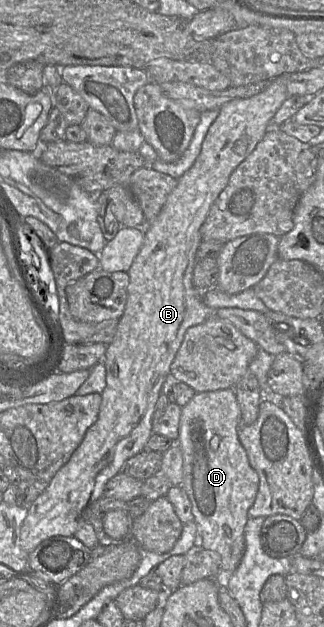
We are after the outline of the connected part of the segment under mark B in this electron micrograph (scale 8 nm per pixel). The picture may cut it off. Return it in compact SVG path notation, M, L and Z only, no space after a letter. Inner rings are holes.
M283 74L271 80L260 93L249 98L232 100L219 109L216 120L210 126L202 143L201 151L192 167L178 180L174 190L156 219L144 228L144 242L128 270L129 285L124 312L118 321L113 341L107 345L104 356L106 387L96 422L86 434L69 461L52 478L48 487L29 507L28 515L20 530L21 547L27 553L33 552L44 540L55 536L74 536L87 508L103 497L107 482L120 473L127 460L146 449L152 435L152 417L164 382L172 379L170 366L181 345L188 328L199 325L210 318L227 320L246 337L269 354L276 356L286 352L285 346L277 339L277 329L268 318L255 310L240 308L208 307L193 284L193 270L196 252L202 242L200 229L205 222L212 204L226 187L231 173L254 150L282 103L289 97L286 78Z

